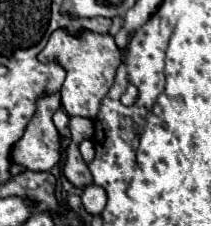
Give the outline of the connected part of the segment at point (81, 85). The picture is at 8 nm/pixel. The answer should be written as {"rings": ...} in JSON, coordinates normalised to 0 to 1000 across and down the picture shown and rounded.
{"rings":[[[270,128],[242,146],[213,217],[175,243],[194,279],[261,270],[308,305],[308,358],[280,394],[289,412],[289,473],[318,491],[318,509],[374,509],[412,527],[450,527],[469,500],[479,438],[507,420],[545,358],[555,296],[573,288],[583,226],[545,199],[536,155],[498,146],[441,146],[441,137],[384,137],[384,146],[327,146],[318,128]]]}

